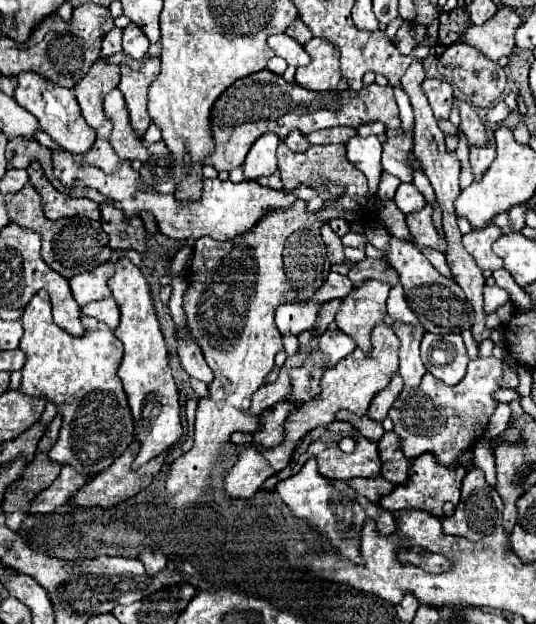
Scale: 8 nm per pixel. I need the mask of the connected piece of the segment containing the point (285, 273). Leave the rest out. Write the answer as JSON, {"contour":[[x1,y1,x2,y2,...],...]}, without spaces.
{"contour":[[295,201,291,209,265,215,251,231,231,241,213,243,211,237,197,239,183,309,187,327,215,377,209,383,211,395,199,399,195,445,171,465,165,481,167,505,171,509,193,507,205,493,213,459,229,443,233,431,259,431,257,417,249,415,247,409,251,395,265,383,265,375,273,369,275,353,283,349,283,343,273,339,273,331,279,333,273,313,283,303,311,299,327,279,331,263,325,259,327,249,319,235,323,223,321,213,307,213,305,203]]}

